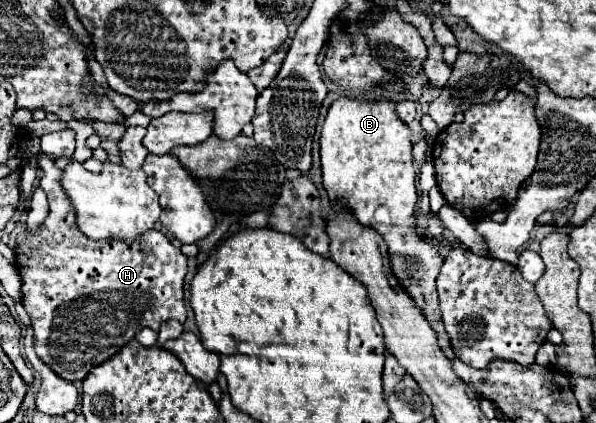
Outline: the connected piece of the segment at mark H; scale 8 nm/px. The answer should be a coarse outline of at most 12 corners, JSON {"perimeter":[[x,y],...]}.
{"perimeter":[[52,159],[16,237],[36,355],[82,381],[140,327],[186,321],[164,233],[92,241]]}

